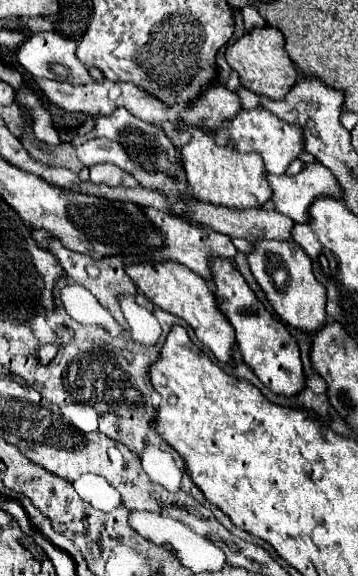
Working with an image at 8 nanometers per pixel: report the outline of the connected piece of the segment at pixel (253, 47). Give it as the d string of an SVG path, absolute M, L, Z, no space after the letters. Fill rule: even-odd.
M262 26L248 30L236 44L226 48L226 60L234 72L238 72L242 86L248 90L268 96L274 100L282 100L290 86L296 82L298 72L294 68L294 62L288 58L284 50L284 34L274 26Z

